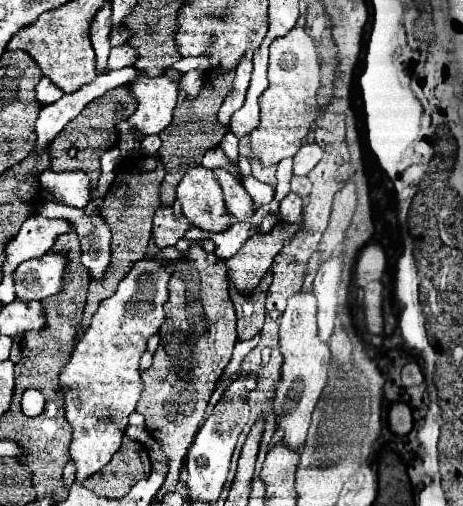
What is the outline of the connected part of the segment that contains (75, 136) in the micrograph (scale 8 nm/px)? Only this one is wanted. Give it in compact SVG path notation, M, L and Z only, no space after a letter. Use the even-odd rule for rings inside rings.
M122 85L114 91L108 91L106 95L94 99L94 103L88 103L88 107L84 107L84 111L72 119L64 131L60 131L60 135L50 143L48 147L48 157L50 157L50 169L64 173L64 171L84 171L90 177L90 193L94 193L94 187L100 179L100 155L102 151L110 149L116 141L118 141L118 131L116 131L116 109L124 107L124 117L128 119L134 113L134 97L128 91L128 85ZM76 147L78 153L74 157L68 155L68 149Z

